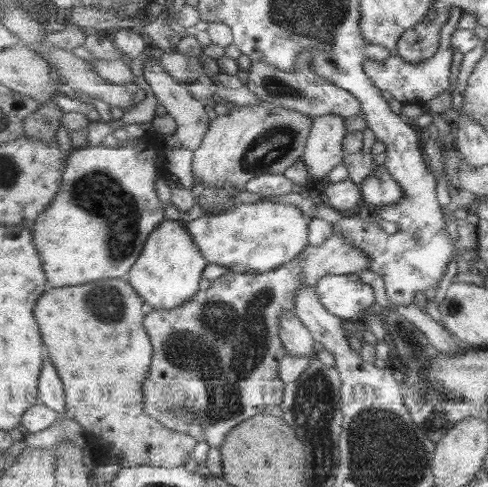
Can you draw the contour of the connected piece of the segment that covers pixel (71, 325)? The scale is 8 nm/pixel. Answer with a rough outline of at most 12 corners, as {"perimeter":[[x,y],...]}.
{"perimeter":[[130,281],[50,287],[34,315],[96,459],[186,467],[144,408]]}

